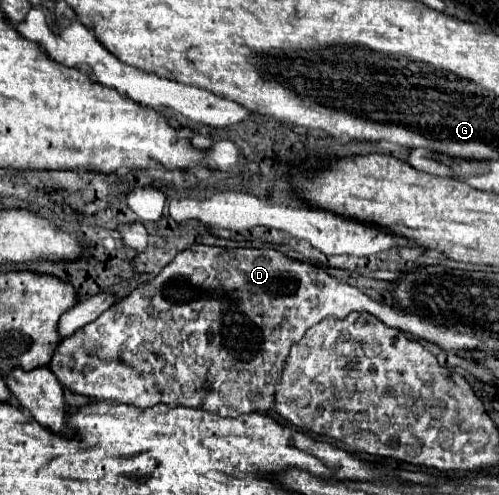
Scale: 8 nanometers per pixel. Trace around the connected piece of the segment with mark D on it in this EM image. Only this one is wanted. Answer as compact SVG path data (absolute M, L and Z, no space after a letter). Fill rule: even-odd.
M193 246L179 252L155 280L139 284L127 298L111 306L111 310L101 314L95 322L81 328L75 336L63 340L55 348L49 368L63 386L75 394L95 400L133 404L139 408L167 402L167 406L193 406L207 412L217 410L229 416L269 412L273 408L273 388L279 382L277 374L281 370L283 358L289 354L291 344L303 338L305 330L319 320L327 316L345 318L351 312L369 312L387 326L411 332L413 336L437 344L443 350L455 352L463 358L473 350L471 334L429 324L415 314L407 314L395 306L371 300L361 290L331 278L321 266L295 260L271 248L225 250L215 246ZM239 378L243 378L243 388L233 388ZM193 390L199 392L199 404L189 402L193 398Z

